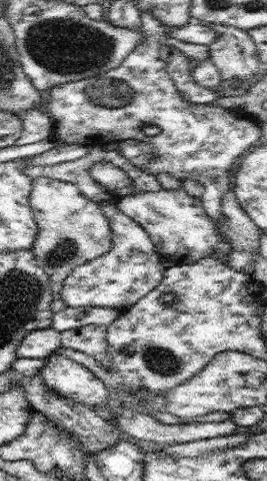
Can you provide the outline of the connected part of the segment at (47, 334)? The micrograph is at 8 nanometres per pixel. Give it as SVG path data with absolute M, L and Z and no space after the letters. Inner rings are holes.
M52 326L46 329L27 333L21 341L16 355L18 358L33 357L46 358L61 347L61 335Z

